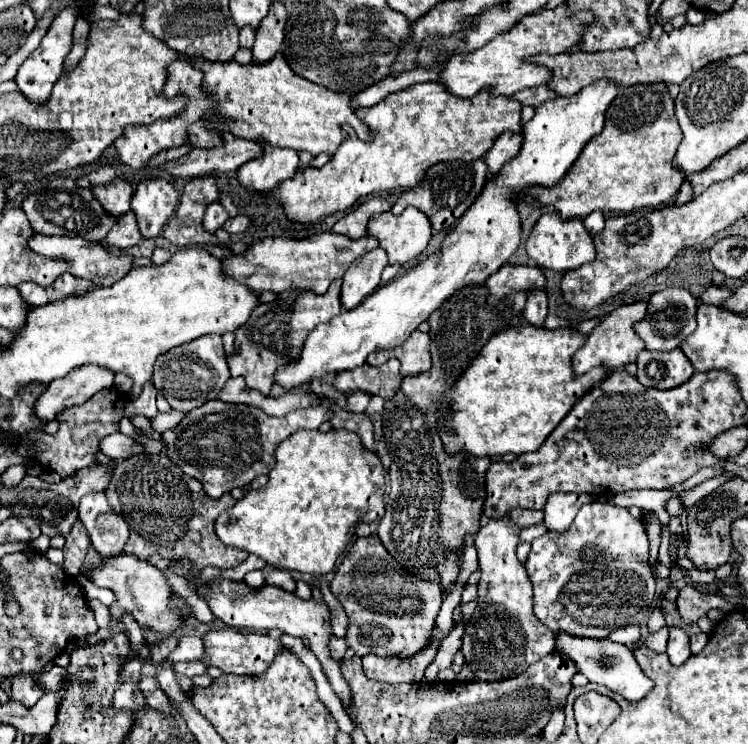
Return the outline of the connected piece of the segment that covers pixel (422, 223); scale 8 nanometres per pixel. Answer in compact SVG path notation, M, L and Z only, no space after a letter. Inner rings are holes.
M406 207L402 215L392 215L390 211L386 211L370 217L368 235L378 239L380 249L386 251L392 265L406 265L416 261L424 253L432 237L432 227L424 213Z

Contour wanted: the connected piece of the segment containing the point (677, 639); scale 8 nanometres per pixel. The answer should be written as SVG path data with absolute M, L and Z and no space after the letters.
M670 629L670 639L668 639L668 649L666 649L670 663L680 667L688 661L692 655L688 649L688 635L682 629Z

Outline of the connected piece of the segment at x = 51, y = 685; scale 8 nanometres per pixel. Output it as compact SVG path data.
M54 665L52 671L48 671L48 673L40 673L40 675L38 675L38 683L44 685L48 691L58 691L60 685L62 685L64 675L66 675L66 669Z

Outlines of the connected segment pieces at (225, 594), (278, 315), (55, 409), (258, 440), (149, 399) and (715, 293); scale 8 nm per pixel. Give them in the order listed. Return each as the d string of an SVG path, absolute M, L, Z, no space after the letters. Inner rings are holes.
M216 579L200 585L198 595L210 605L212 613L230 627L252 631L252 633L268 633L270 629L280 629L282 633L294 637L306 637L310 641L314 655L322 663L322 671L328 677L328 683L332 685L334 693L340 697L342 705L344 701L348 701L348 683L344 681L344 677L340 677L338 661L334 661L328 653L328 637L332 637L332 623L330 623L330 607L324 601L316 601L314 597L300 599L294 593L270 585L264 585L262 589L250 589L242 581L236 583L228 579Z
M340 279L332 281L332 285L324 295L316 295L310 291L284 291L278 293L276 301L262 303L258 309L254 309L248 323L236 331L236 339L234 339L236 349L232 355L228 355L230 375L244 377L248 389L256 389L268 395L270 387L274 385L276 369L280 365L296 361L308 333L316 325L330 321L334 315L342 311L340 283L342 283Z
M84 365L84 369L74 369L68 377L60 377L60 381L52 381L46 393L42 393L36 401L36 415L44 421L52 421L60 411L72 405L80 405L88 401L94 393L112 387L114 373L108 369L96 369L96 365Z
M216 399L186 413L180 425L164 431L162 435L170 445L172 463L180 465L180 469L190 477L196 477L196 481L202 483L204 493L216 499L236 487L248 485L262 473L270 473L276 447L300 429L318 429L324 421L330 419L330 405L332 403L324 399L318 407L296 409L278 419L250 405L224 403Z
M148 381L148 383L144 385L144 391L142 391L142 395L140 395L136 401L130 401L130 403L126 405L124 415L126 415L128 419L132 419L132 417L136 417L136 415L144 415L144 417L152 419L152 417L158 415L158 409L156 409L156 389L154 389L152 381Z
M724 285L722 287L710 287L710 289L706 289L704 291L704 295L702 295L702 303L710 303L710 305L722 305L722 301L724 299L728 299L728 295L732 295L732 291L728 291Z

